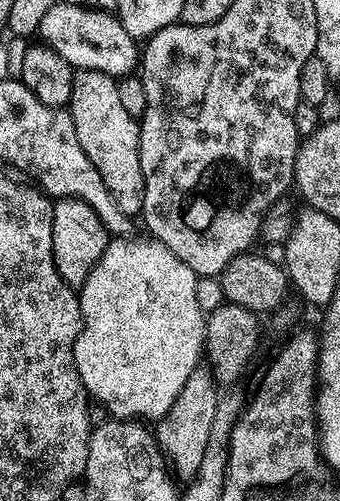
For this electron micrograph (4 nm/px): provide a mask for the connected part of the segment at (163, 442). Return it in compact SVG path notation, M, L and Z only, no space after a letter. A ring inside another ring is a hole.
M202 368L195 370L192 376L188 376L184 388L180 388L180 396L172 400L172 408L168 408L168 412L157 419L158 449L175 479L189 480L200 472L204 452L208 449L208 436L212 436L212 420L216 420L216 408L220 401L220 396L214 390L216 384L209 373Z

